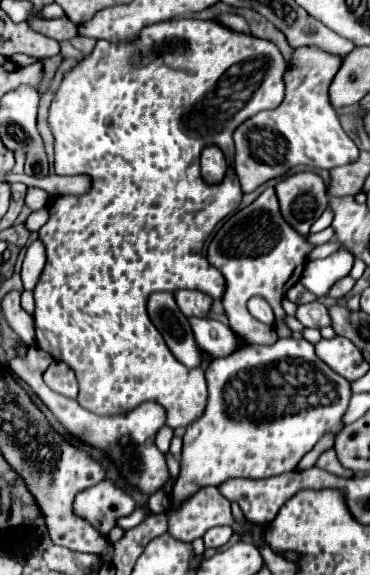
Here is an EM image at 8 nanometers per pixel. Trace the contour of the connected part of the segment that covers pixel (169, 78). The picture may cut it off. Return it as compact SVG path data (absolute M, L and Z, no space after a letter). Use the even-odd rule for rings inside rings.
M178 18L178 20L170 20L170 22L160 22L160 24L152 24L148 28L144 28L144 32L140 34L140 38L132 44L114 44L108 40L98 40L96 48L90 56L86 56L82 62L76 64L74 70L70 70L62 82L62 86L56 92L56 98L50 106L50 128L54 134L54 150L56 150L56 162L54 162L54 170L56 174L62 176L74 176L74 174L88 174L92 176L92 188L88 194L84 196L60 196L56 200L50 202L48 210L50 210L50 220L38 230L38 238L44 242L46 246L46 266L38 278L38 284L34 288L34 298L32 292L24 290L22 292L22 308L32 314L34 312L34 326L36 326L36 344L40 350L48 350L50 348L50 356L56 360L48 366L48 370L44 372L44 382L48 384L48 388L52 388L54 392L72 398L80 402L80 406L84 406L86 410L98 414L98 416L124 416L130 410L134 410L136 406L140 406L142 402L158 402L160 406L166 408L168 414L168 426L170 428L178 428L178 426L188 426L192 422L196 422L206 408L208 402L208 384L206 384L206 376L202 368L186 368L182 366L172 352L168 350L164 338L160 336L160 332L156 330L156 326L150 322L148 318L148 310L146 310L146 302L148 296L152 292L176 292L180 288L190 288L190 290L200 290L210 294L214 300L222 300L224 296L224 276L218 268L214 268L212 264L208 264L208 258L202 254L202 246L206 242L214 226L228 216L230 212L234 212L238 208L238 204L242 202L242 188L238 182L238 176L234 172L234 140L232 134L234 130L248 118L252 118L256 112L260 110L272 110L276 106L282 104L284 100L284 72L286 72L288 64L282 56L282 52L278 50L278 46L270 40L258 38L254 34L244 34L244 32L236 32L216 20L196 20L196 18ZM216 144L226 160L228 160L228 170L222 182L218 184L204 184L200 178L200 152L204 146Z

